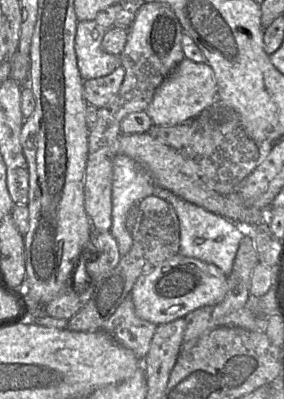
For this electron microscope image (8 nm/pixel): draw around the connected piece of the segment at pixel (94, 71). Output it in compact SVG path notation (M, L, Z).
M95 20L77 23L74 49L83 81L106 76L120 65L120 55L108 54L102 49L106 31Z

